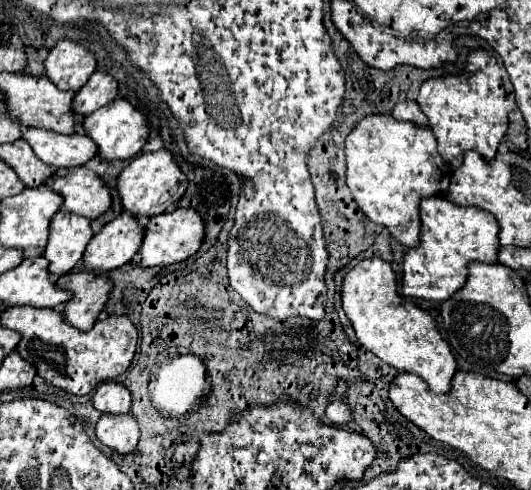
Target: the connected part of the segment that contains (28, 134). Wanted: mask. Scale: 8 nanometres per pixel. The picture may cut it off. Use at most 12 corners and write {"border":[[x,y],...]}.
{"border":[[24,128],[52,168],[84,166],[98,150],[84,134]]}

